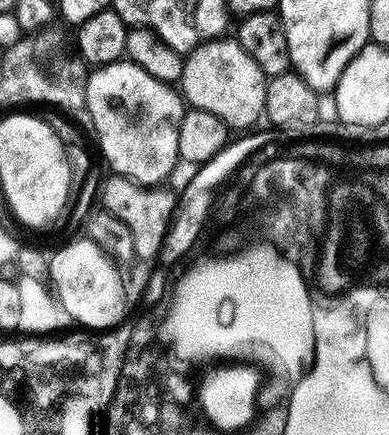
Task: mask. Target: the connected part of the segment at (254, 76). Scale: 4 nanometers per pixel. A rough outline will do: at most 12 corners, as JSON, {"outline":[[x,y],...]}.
{"outline":[[236,38],[184,56],[179,91],[226,127],[253,129],[267,76]]}

